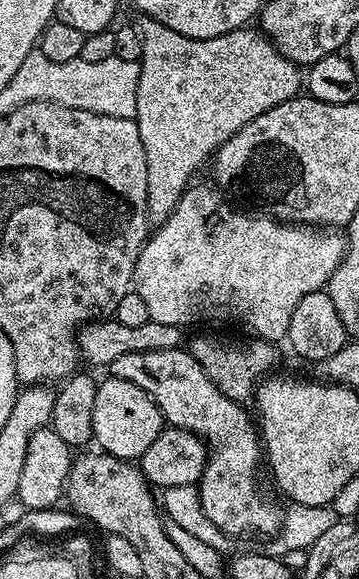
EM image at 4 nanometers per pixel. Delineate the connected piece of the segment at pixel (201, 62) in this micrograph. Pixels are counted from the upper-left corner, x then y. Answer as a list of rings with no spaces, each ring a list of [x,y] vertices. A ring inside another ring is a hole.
[[[142,17],[139,20],[137,20],[136,26],[142,34],[142,57],[138,63],[136,113],[133,120],[140,129],[140,141],[144,141],[144,153],[148,161],[148,205],[146,206],[146,213],[149,222],[157,225],[164,222],[174,212],[180,197],[186,192],[187,187],[191,186],[193,179],[190,178],[193,177],[194,171],[200,170],[205,161],[207,164],[211,156],[217,152],[218,147],[228,141],[228,137],[232,137],[237,131],[244,129],[244,125],[248,125],[248,121],[260,117],[260,113],[266,113],[268,109],[272,109],[289,99],[298,98],[304,87],[304,75],[299,64],[280,54],[274,48],[273,41],[267,39],[261,30],[243,29],[232,33],[224,33],[220,37],[212,37],[211,39],[193,39],[192,37],[184,37],[184,33],[176,33],[176,29],[168,29],[168,25],[160,25],[160,21],[155,19]]]

